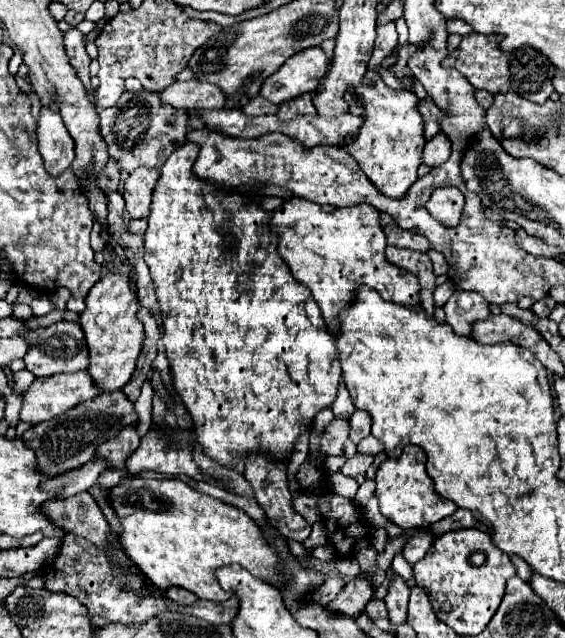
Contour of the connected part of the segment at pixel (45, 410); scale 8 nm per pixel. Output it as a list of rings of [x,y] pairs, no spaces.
[[[88,372],[56,374],[56,376],[48,376],[48,378],[36,378],[32,382],[32,386],[24,392],[24,404],[20,410],[20,420],[28,422],[28,424],[52,420],[54,416],[60,416],[62,412],[68,412],[70,408],[74,408],[86,400],[94,400],[100,394],[102,394],[102,390],[98,386],[94,386],[94,380],[92,380],[92,376],[88,376]]]

